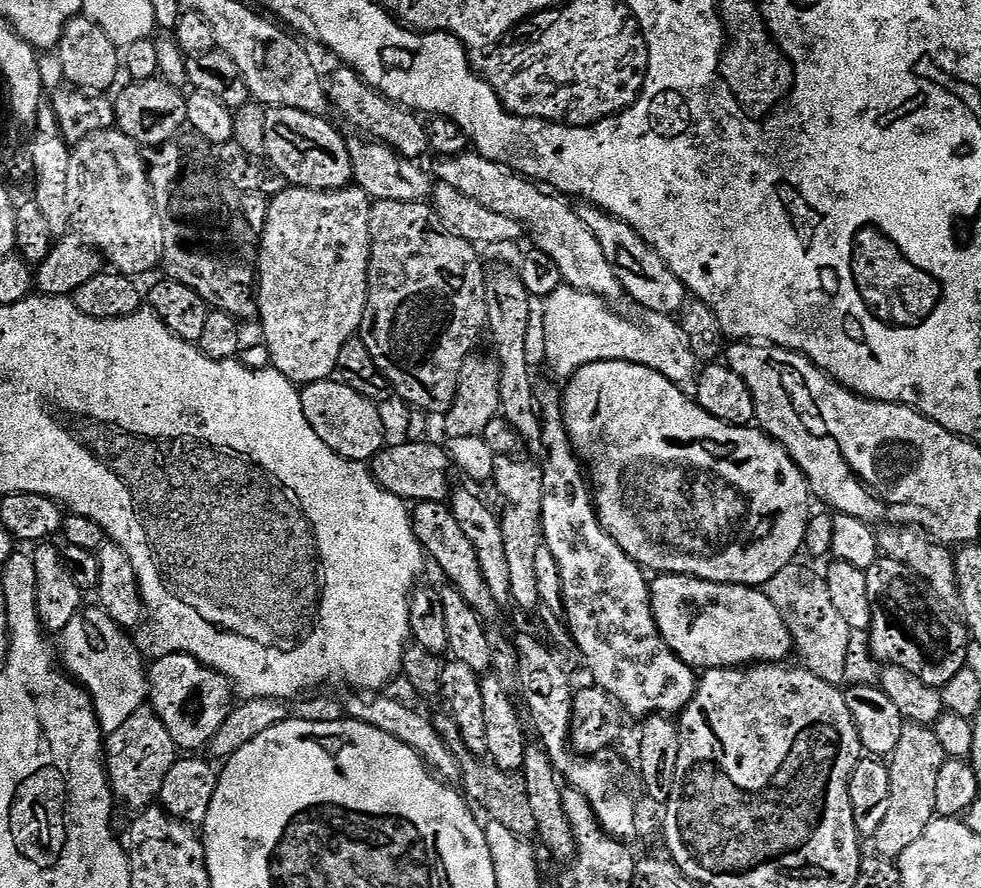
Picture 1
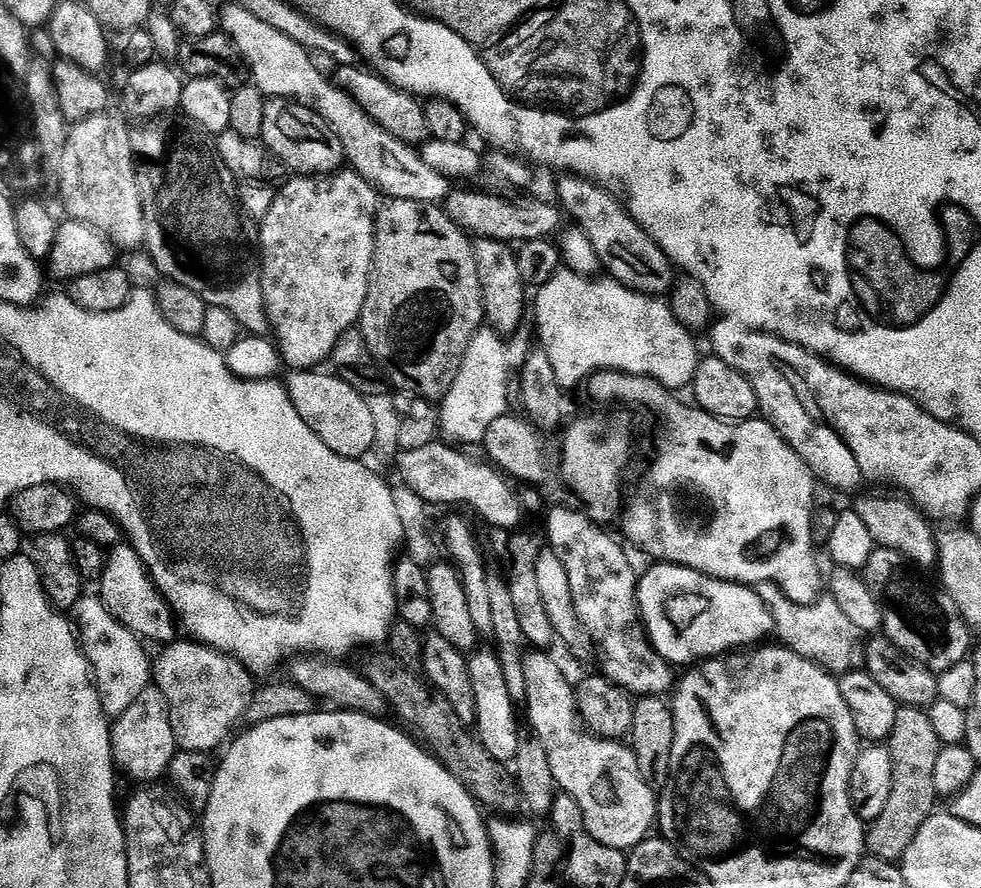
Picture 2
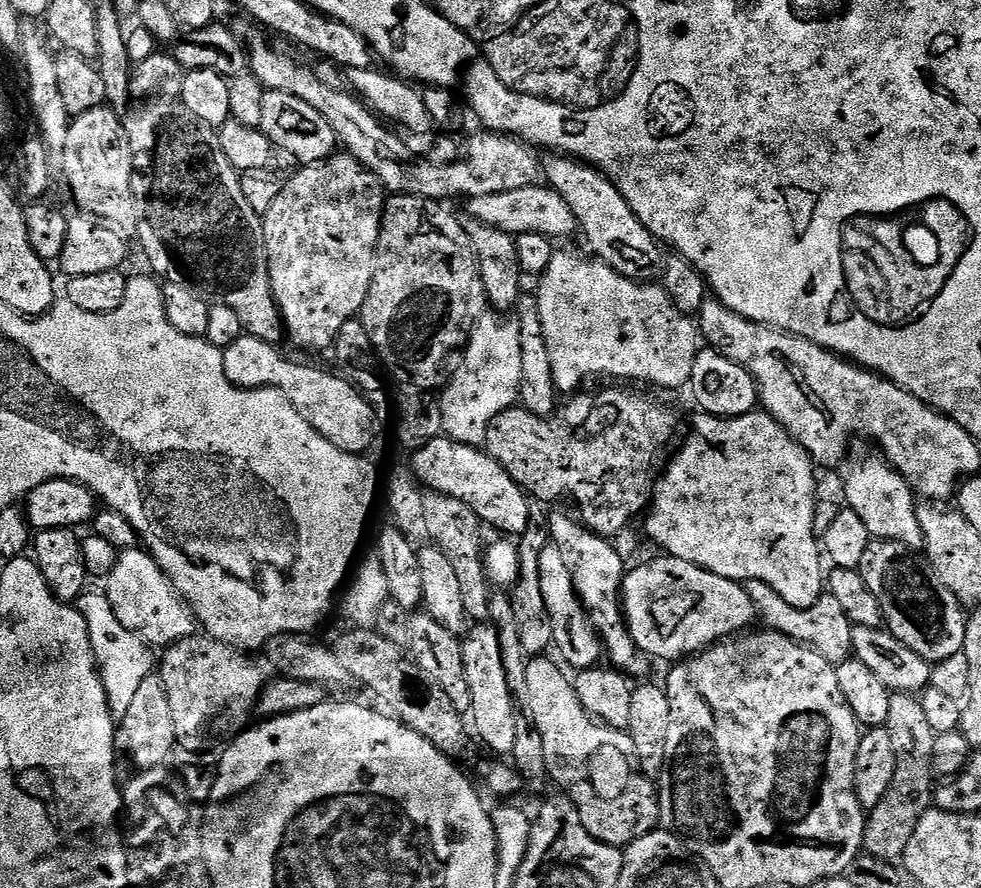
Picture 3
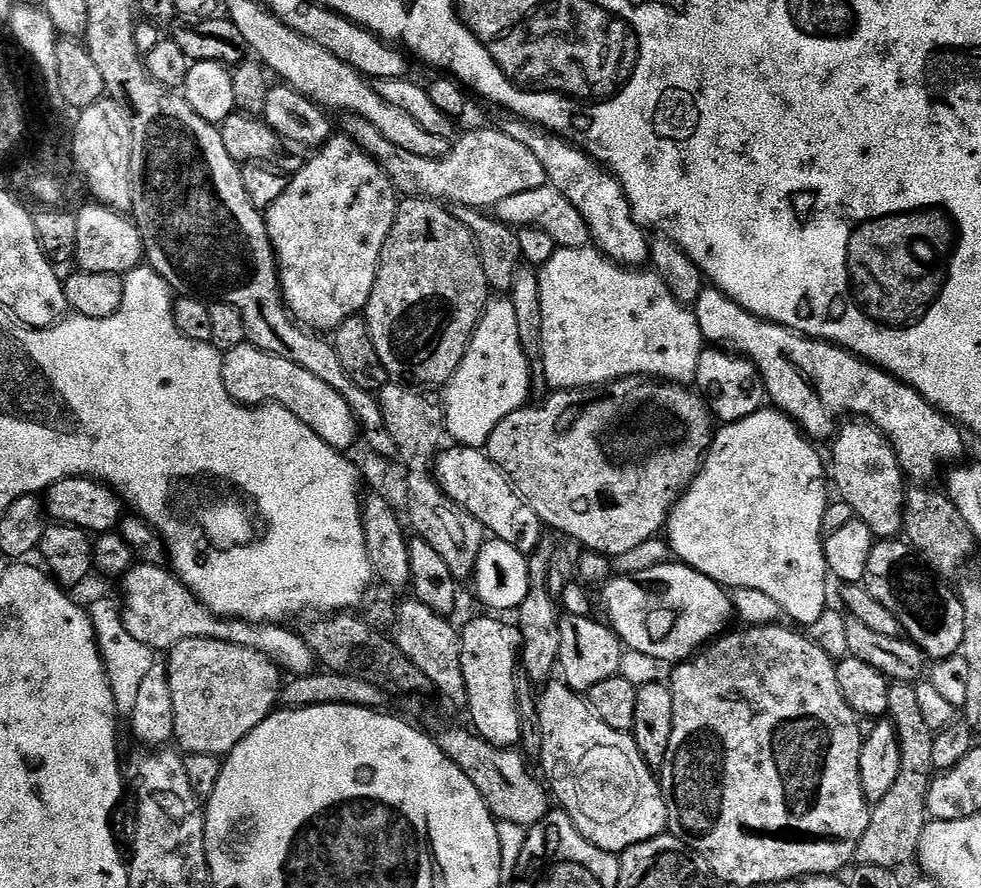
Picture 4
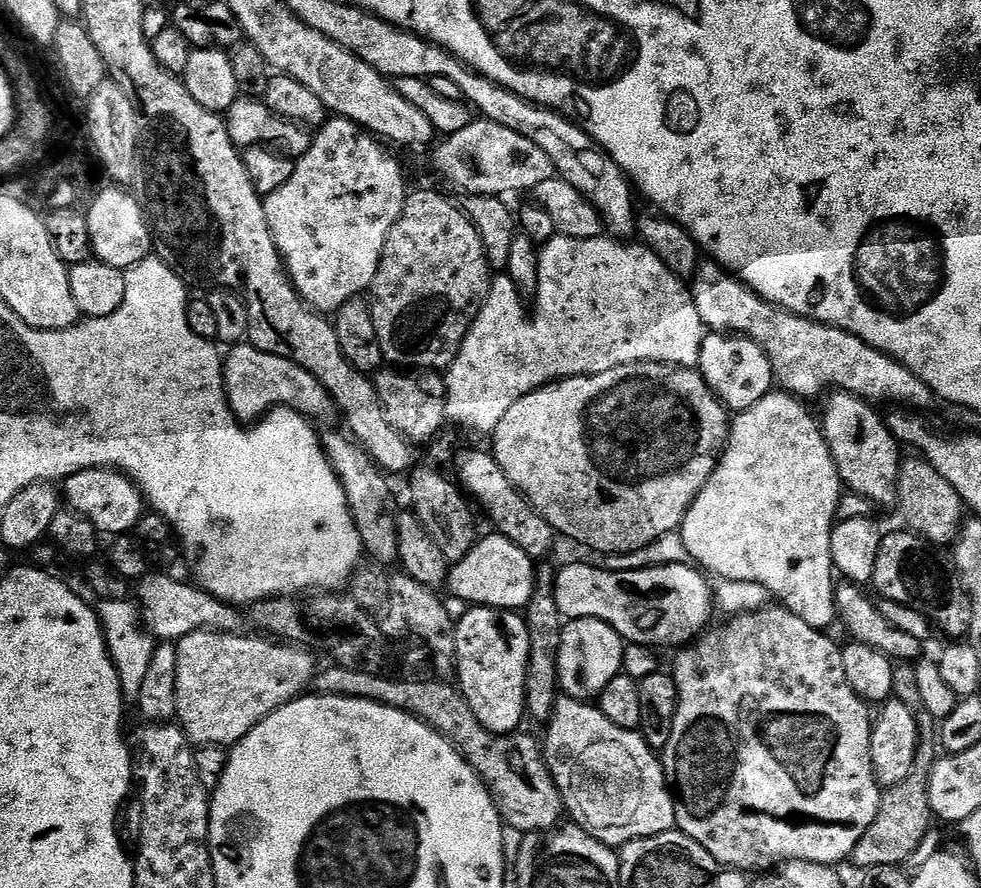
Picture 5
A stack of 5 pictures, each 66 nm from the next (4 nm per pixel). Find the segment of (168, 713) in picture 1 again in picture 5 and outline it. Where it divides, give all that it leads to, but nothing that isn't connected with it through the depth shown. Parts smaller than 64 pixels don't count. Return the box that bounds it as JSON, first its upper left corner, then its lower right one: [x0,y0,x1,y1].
[175,630,318,746]

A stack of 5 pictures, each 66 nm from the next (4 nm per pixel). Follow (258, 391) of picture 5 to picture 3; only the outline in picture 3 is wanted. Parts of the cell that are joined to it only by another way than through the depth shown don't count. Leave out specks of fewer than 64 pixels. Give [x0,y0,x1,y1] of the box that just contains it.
[223,336,376,453]

